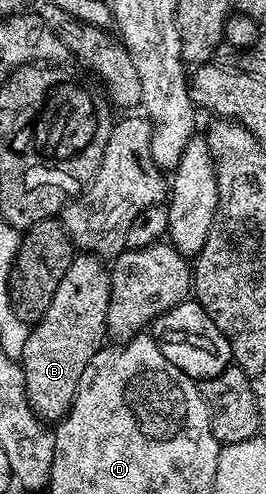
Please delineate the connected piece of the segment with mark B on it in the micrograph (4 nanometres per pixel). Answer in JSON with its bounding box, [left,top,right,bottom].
[19,253,111,424]

